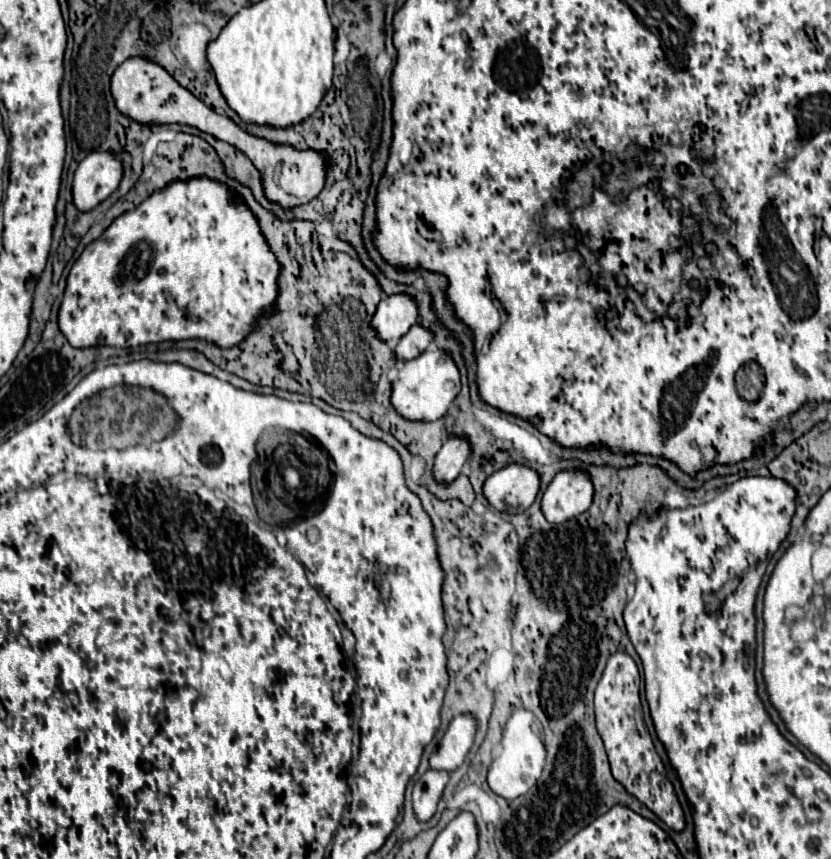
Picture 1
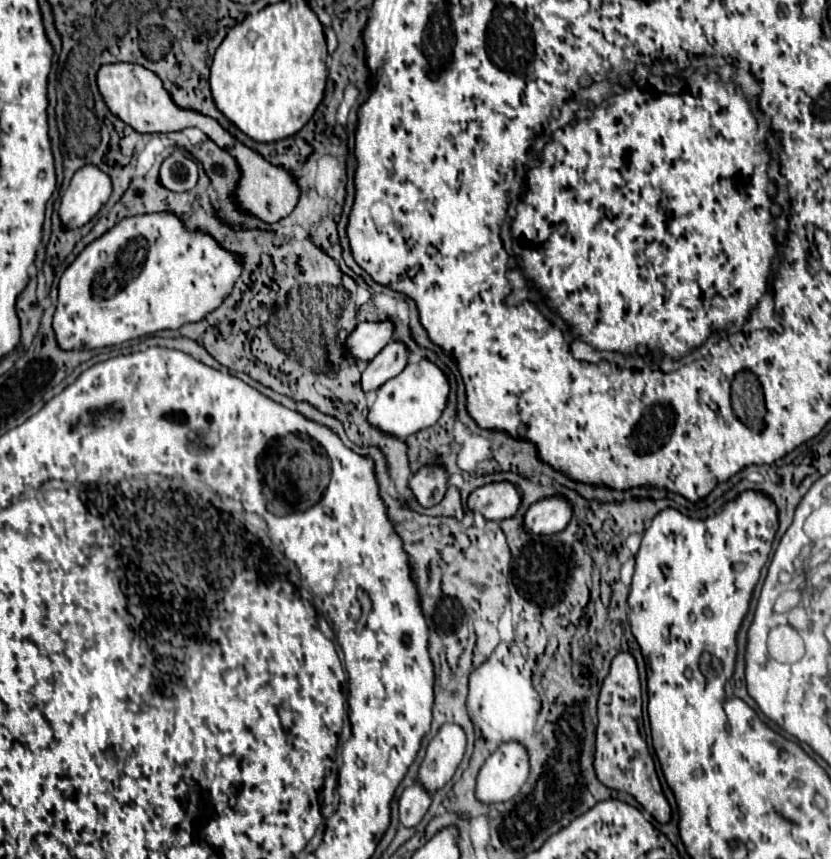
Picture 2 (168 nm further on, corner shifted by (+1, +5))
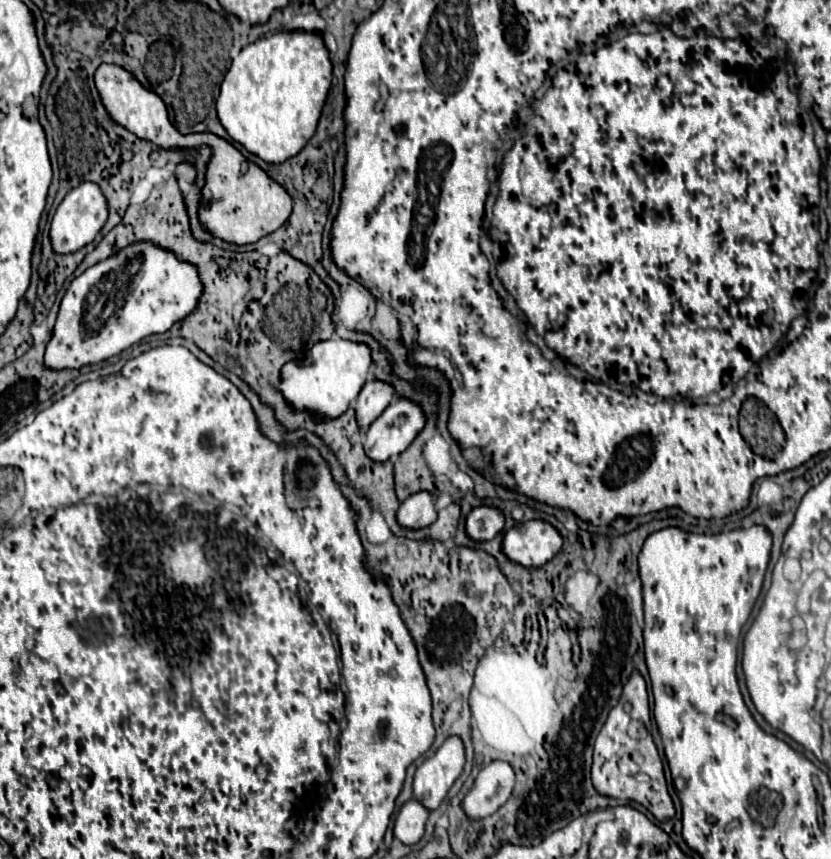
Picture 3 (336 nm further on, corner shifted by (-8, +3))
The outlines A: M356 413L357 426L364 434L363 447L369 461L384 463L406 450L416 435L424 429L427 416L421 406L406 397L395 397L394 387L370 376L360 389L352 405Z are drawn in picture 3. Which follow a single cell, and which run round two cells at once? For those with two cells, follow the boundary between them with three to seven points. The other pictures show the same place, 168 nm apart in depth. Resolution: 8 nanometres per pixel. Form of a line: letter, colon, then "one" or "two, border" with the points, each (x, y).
A: two, border (394, 396), (379, 415), (364, 434)

